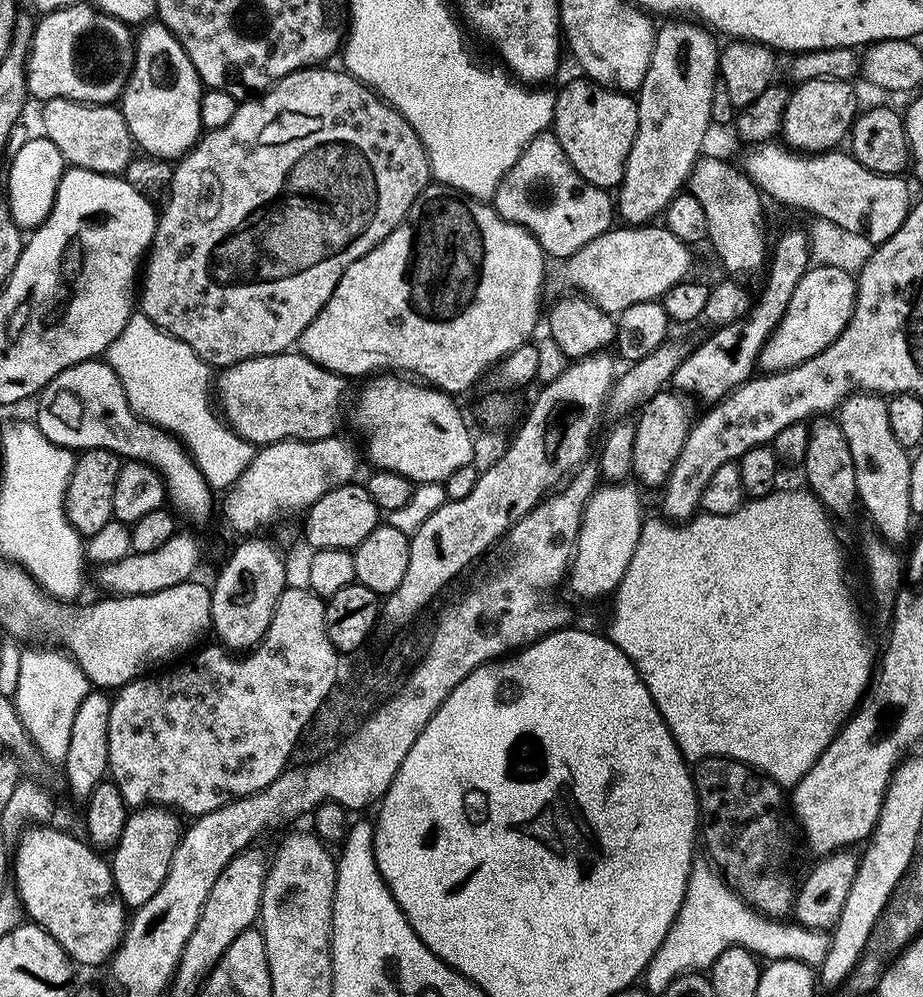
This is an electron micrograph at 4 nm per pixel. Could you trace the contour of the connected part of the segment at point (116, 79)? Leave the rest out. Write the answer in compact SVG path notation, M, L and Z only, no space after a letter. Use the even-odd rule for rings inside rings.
M73 2L65 8L45 12L35 21L32 30L32 45L28 51L26 86L33 101L43 102L54 97L76 100L79 104L112 104L119 101L128 82L134 59L134 32L123 20L106 14L95 3Z

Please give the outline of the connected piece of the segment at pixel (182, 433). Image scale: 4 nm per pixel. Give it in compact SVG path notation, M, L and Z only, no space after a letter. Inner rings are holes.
M133 314L133 316L126 322L122 334L118 334L116 341L108 347L106 363L118 374L118 378L126 390L128 405L132 407L134 414L139 416L141 420L149 420L151 424L156 424L159 428L166 429L166 431L171 432L177 440L182 441L184 447L187 448L188 453L190 453L193 460L195 460L198 470L202 470L206 482L213 490L220 490L220 488L221 490L227 490L231 488L234 481L246 470L246 466L250 466L250 462L254 455L254 445L248 440L243 440L233 428L229 428L227 423L222 419L221 413L214 407L214 392L210 387L210 376L208 380L208 372L210 372L209 365L205 364L202 358L198 358L198 354L194 350L190 350L190 346L186 346L186 342L174 338L168 332L163 332L157 324L150 322L150 318L146 318L143 314Z

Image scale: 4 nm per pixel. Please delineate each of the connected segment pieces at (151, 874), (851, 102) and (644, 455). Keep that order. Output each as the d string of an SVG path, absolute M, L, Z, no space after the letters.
M145 806L127 817L121 838L110 852L112 881L125 909L141 908L143 904L150 902L150 898L154 898L154 894L158 894L158 886L166 882L174 850L182 835L179 819L181 817L173 809L159 806Z
M805 80L791 89L784 121L780 127L782 140L787 147L805 154L835 149L845 143L858 115L856 92L846 80Z
M676 390L655 392L650 399L644 401L639 409L640 417L634 423L634 456L632 458L631 475L645 489L659 489L668 479L668 472L674 466L678 454L682 454L682 446L688 437L690 419L688 420L688 404L685 397Z

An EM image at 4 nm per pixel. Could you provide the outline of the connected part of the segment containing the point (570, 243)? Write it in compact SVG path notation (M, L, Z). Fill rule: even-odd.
M546 131L524 147L518 162L501 178L494 207L503 220L522 225L539 242L545 257L567 258L613 227L614 200L608 196L611 195L605 189L586 182L574 170L558 138Z

